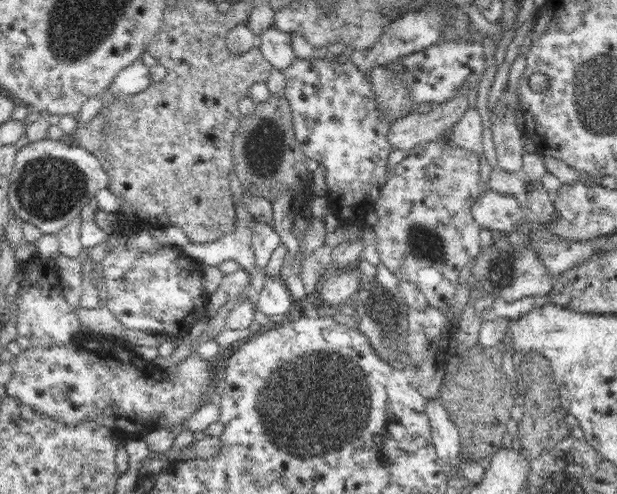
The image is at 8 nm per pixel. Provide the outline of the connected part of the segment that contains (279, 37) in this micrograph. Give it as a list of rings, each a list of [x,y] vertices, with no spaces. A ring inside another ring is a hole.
[[[275,27],[268,28],[260,34],[257,47],[268,63],[283,72],[288,70],[292,62],[297,59],[292,49],[291,34]]]

